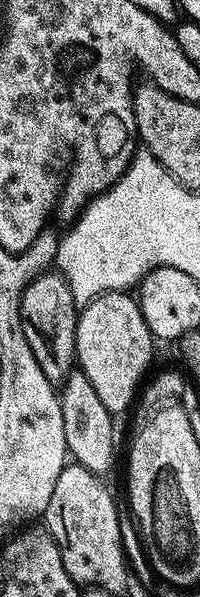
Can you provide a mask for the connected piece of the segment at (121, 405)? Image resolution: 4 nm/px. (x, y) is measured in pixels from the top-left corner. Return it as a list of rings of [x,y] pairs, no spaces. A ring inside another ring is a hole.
[[[132,293],[101,294],[90,306],[84,307],[78,313],[76,365],[80,373],[85,374],[87,380],[91,380],[91,388],[95,388],[99,400],[103,400],[103,408],[107,408],[114,416],[120,416],[132,404],[133,397],[137,394],[137,385],[153,362],[153,345],[155,339],[147,328],[147,320],[143,320],[141,303]]]

